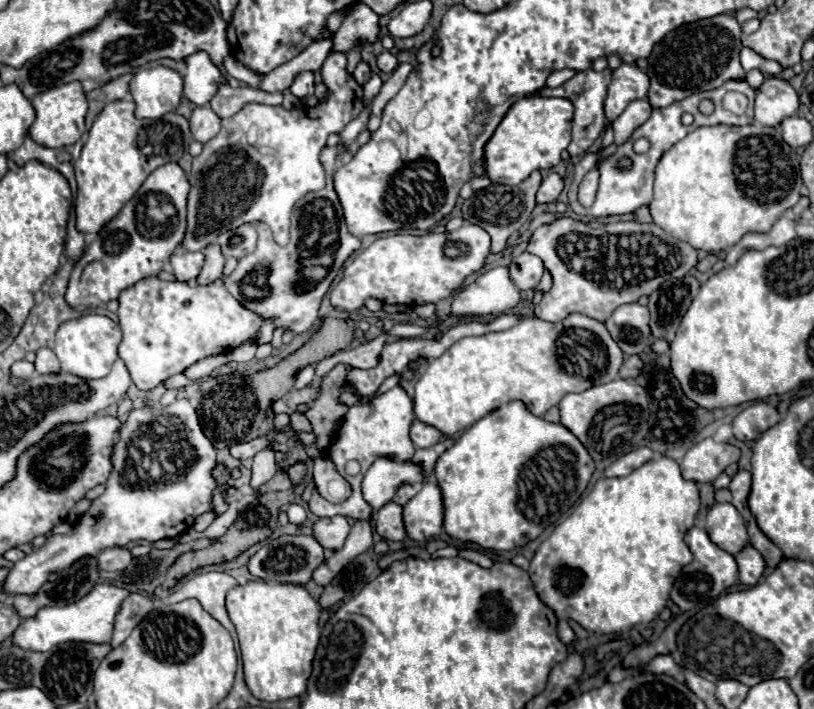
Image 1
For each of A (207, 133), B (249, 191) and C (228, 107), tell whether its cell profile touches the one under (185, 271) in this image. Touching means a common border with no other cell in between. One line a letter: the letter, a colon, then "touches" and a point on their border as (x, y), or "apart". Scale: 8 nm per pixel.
A: apart
B: touches (190, 250)
C: apart

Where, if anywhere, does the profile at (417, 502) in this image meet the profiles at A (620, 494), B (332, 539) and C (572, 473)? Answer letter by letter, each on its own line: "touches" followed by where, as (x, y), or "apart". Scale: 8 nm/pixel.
A: apart
B: apart
C: touches (441, 501)

